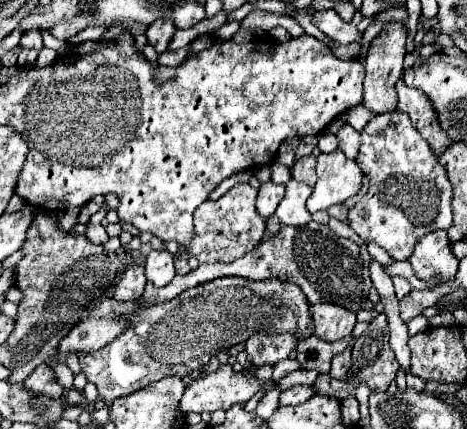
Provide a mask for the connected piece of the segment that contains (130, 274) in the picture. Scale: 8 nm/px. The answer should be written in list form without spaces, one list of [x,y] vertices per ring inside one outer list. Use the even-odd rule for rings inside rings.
[[[130,266],[122,280],[116,284],[114,288],[114,298],[116,300],[134,300],[136,296],[140,296],[144,292],[146,286],[146,274],[144,274],[144,266]]]

